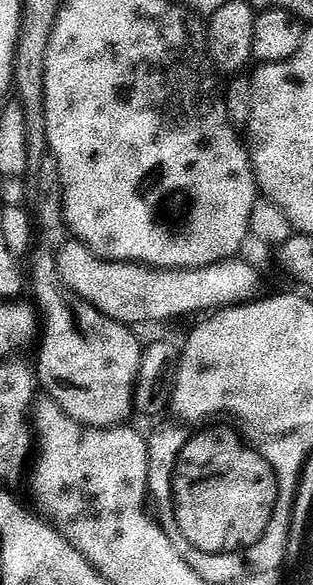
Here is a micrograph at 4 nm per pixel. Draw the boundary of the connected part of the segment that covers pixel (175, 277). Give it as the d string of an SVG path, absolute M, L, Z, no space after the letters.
M71 240L59 252L60 271L75 266L74 293L105 316L130 326L175 320L197 312L217 312L252 301L258 295L259 274L247 262L228 260L187 271L146 268L139 263L113 263L97 258L82 242Z

